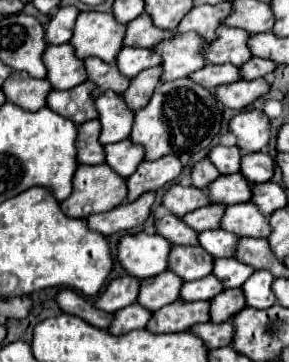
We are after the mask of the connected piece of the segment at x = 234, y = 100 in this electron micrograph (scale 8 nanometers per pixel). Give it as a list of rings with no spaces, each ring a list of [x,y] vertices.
[[[240,79],[240,83],[214,87],[212,93],[224,107],[240,111],[240,109],[248,107],[250,103],[254,103],[260,95],[268,93],[268,81],[266,79],[254,79],[254,81]]]

